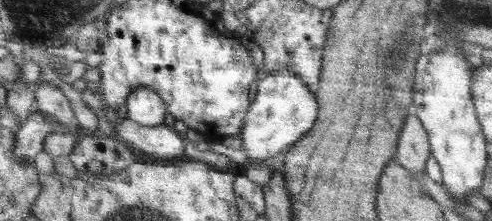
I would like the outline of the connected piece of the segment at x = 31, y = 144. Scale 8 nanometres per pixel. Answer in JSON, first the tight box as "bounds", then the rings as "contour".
{"bounds":[16,109,60,161],"contour":[[[30,109],[24,127],[18,133],[18,147],[16,155],[24,161],[34,161],[34,157],[44,151],[46,139],[60,131],[60,123],[54,121],[50,113],[44,113],[40,109]]]}

